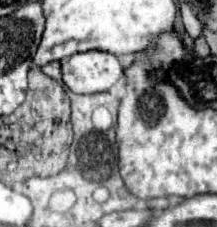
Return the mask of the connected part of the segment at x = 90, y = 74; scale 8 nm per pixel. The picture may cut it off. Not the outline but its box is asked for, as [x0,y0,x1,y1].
[61,52,123,94]

